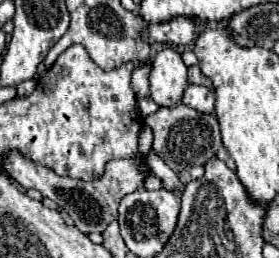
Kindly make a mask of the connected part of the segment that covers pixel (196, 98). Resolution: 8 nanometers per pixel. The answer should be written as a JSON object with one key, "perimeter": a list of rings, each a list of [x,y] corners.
{"perimeter":[[[188,85],[182,103],[200,111],[200,113],[214,113],[214,93],[204,85]]]}

